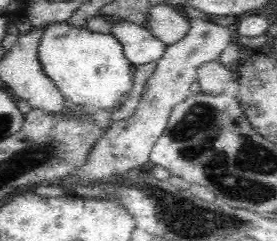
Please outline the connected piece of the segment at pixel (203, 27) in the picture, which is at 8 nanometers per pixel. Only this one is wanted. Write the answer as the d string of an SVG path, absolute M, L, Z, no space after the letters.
M188 18L191 29L188 36L175 45L168 46L165 55L157 61L156 70L149 77L144 87L138 109L132 117L116 121L100 136L98 143L88 155L88 161L83 163L70 177L69 182L79 182L88 185L94 181L104 181L134 170L149 161L152 149L157 139L164 133L169 117L175 105L192 95L190 87L197 82L197 72L200 65L214 61L233 43L232 29L222 27L209 21Z

